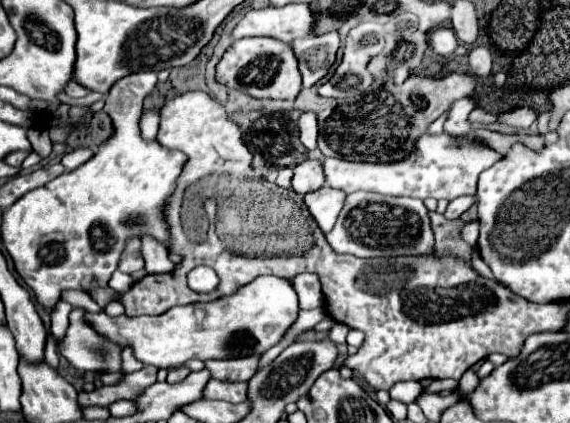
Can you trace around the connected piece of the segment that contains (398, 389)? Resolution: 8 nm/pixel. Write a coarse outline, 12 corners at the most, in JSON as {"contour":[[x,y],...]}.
{"contour":[[417,381],[395,383],[389,389],[391,399],[413,403],[421,393]]}

